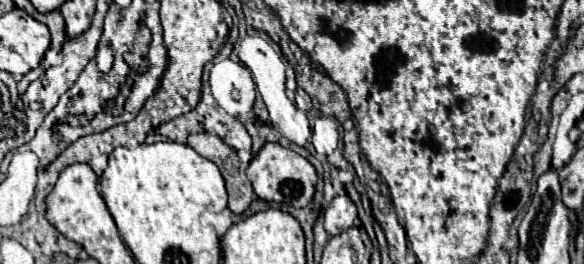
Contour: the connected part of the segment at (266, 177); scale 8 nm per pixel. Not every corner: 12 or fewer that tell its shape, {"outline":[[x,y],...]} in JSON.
{"outline":[[267,142],[249,162],[259,198],[303,208],[317,172],[309,160]]}

